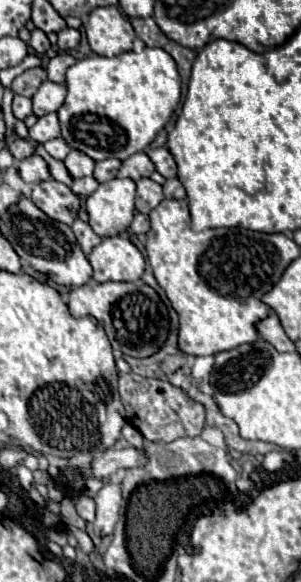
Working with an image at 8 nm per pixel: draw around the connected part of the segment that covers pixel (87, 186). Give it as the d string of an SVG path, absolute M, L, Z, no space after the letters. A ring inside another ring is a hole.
M88 176L88 178L76 178L74 184L72 184L74 194L78 194L78 196L82 196L82 198L90 196L96 188L98 188L98 180L96 180L94 176Z

